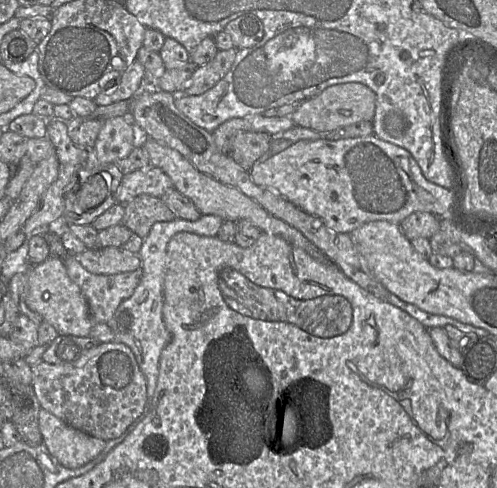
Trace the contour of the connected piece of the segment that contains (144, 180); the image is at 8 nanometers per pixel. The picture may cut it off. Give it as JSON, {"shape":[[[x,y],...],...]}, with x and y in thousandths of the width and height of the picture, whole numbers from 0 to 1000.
{"shape":[[[302,338],[247,359],[235,414],[254,418],[286,398],[324,406],[342,387],[350,387],[350,379],[340,361],[322,344]]]}

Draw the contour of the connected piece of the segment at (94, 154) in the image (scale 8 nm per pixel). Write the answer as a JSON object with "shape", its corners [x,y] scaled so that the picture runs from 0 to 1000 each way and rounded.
{"shape":[[[229,240],[207,248],[189,301],[181,307],[181,328],[171,336],[177,342],[195,342],[207,336],[229,334],[252,324],[272,301],[288,301],[292,283],[302,283],[278,270],[274,258],[256,240]]]}

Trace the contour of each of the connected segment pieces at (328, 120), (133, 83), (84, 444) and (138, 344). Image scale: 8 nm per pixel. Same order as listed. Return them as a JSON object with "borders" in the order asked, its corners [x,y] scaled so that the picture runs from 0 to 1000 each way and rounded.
{"borders":[[[[698,168],[658,178],[640,195],[616,203],[581,238],[596,258],[634,270],[662,270],[724,248],[748,248],[755,236],[757,195],[736,174]]],[[[272,125],[243,158],[237,178],[225,191],[201,191],[191,203],[195,219],[258,205],[290,180],[290,137]]],[[[87,836],[76,861],[85,908],[131,959],[161,959],[211,918],[213,904],[143,875]]],[[[404,441],[394,453],[352,447],[346,453],[308,459],[296,486],[288,490],[284,508],[276,518],[284,533],[284,574],[268,602],[241,621],[227,650],[213,662],[229,682],[229,701],[247,703],[266,717],[294,777],[298,828],[306,828],[316,791],[322,723],[328,711],[344,697],[344,684],[330,664],[326,643],[338,496],[350,482],[362,475],[378,475],[412,486],[433,486],[449,453],[451,451],[441,443]]]]}

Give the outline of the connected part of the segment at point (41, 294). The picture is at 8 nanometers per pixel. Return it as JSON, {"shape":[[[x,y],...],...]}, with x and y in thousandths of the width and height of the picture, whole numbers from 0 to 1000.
{"shape":[[[99,525],[89,537],[64,545],[56,559],[56,584],[54,627],[105,666],[117,686],[179,689],[189,660],[177,621],[159,586],[139,570],[125,531]]]}

